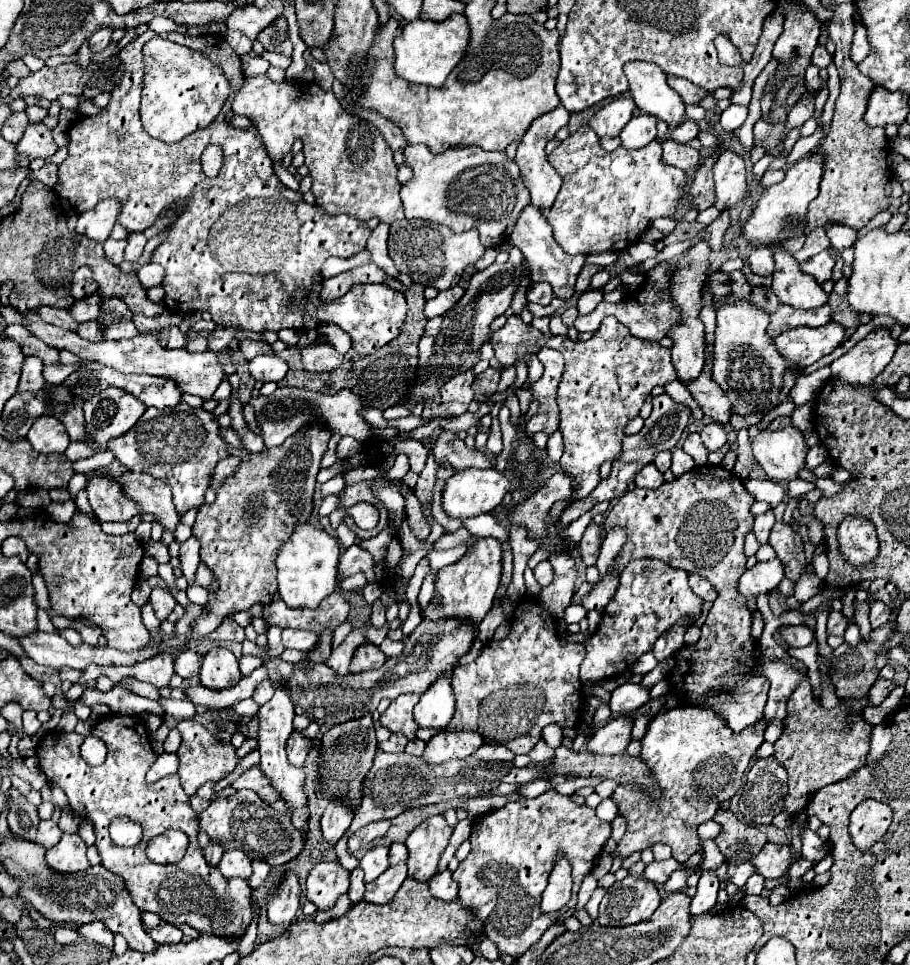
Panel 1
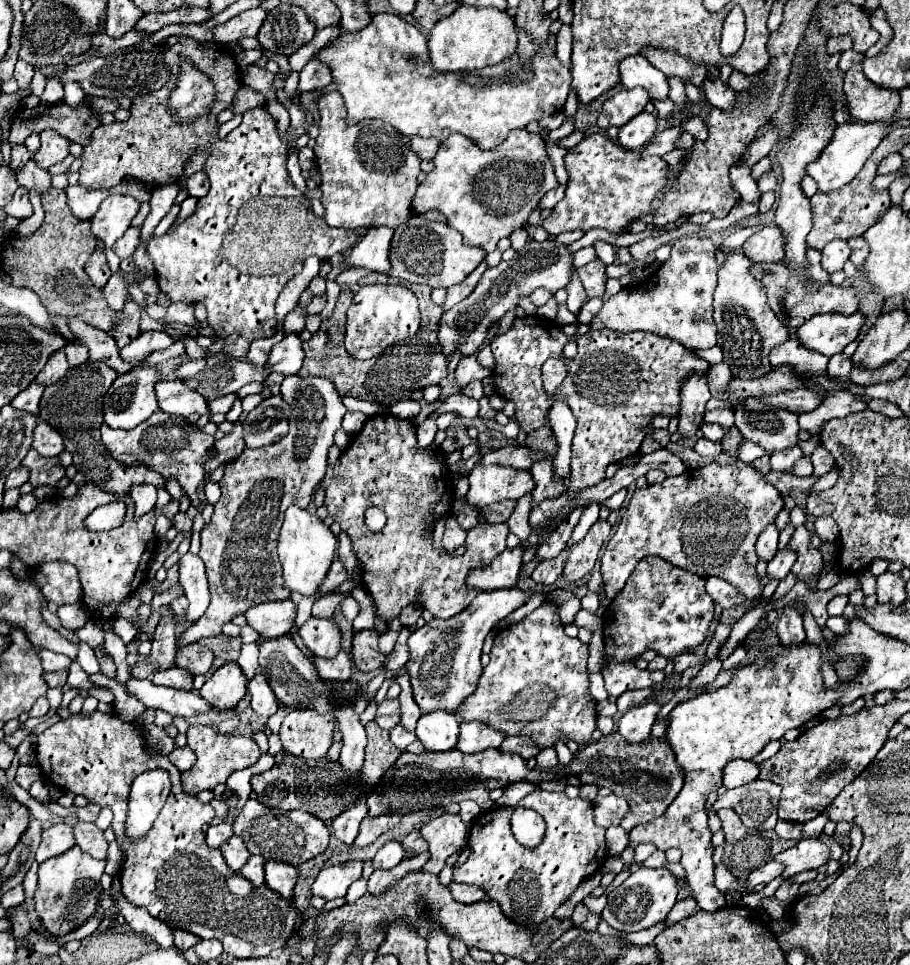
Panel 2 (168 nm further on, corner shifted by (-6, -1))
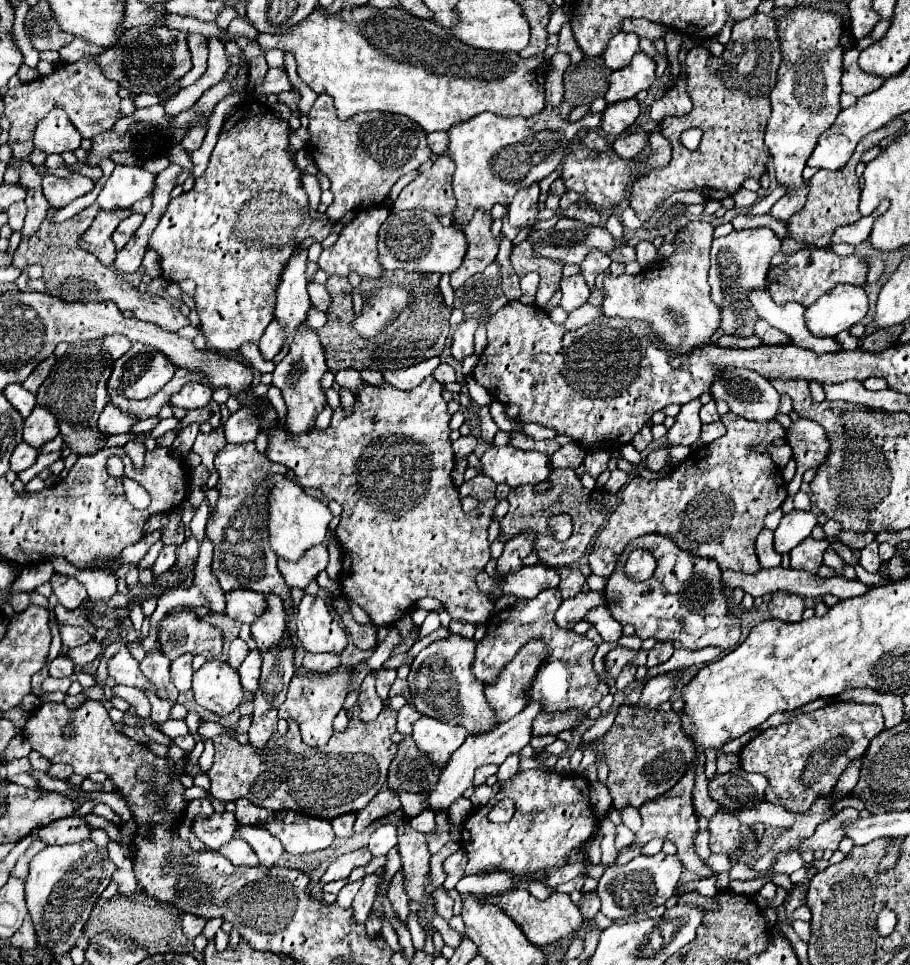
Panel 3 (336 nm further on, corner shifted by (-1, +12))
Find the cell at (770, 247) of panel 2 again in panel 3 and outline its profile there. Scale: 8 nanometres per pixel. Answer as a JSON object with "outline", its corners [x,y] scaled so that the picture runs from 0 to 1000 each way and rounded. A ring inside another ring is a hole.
{"outline":[[[882,189],[876,197],[867,197],[849,216],[847,216],[847,224],[854,228],[865,230],[874,220],[878,220],[885,209],[887,209],[887,201],[889,201],[889,189]]]}

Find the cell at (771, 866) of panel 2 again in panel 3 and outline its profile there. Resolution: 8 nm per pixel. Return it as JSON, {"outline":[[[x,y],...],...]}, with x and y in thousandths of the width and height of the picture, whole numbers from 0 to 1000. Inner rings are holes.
{"outline":[[[863,883],[860,887],[856,887],[856,891],[852,891],[852,899],[847,899],[847,904],[869,906],[878,899],[885,899],[885,893],[882,893],[880,885],[878,883]]]}

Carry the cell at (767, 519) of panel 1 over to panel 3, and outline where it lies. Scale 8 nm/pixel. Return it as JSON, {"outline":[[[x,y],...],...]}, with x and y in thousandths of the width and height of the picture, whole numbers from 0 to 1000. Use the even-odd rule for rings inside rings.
{"outline":[[[836,549],[836,553],[832,555],[832,576],[838,589],[849,589],[858,584],[858,574],[854,574],[851,568],[849,549]]]}

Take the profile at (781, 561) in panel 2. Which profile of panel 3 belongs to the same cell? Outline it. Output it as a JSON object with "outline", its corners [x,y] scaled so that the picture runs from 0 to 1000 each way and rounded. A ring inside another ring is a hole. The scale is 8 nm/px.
{"outline":[[[871,528],[863,533],[852,549],[852,570],[856,574],[869,572],[880,560],[885,560],[891,553],[896,543],[898,543],[898,537],[893,531]]]}

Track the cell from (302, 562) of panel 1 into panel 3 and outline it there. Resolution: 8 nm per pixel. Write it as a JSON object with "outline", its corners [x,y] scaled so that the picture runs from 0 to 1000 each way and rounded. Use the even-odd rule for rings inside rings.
{"outline":[[[304,491],[304,493],[298,493],[296,497],[300,499],[298,514],[296,514],[296,537],[293,537],[298,570],[313,580],[329,580],[329,576],[337,568],[357,562],[359,545],[366,535],[359,522],[335,512],[335,508],[329,502],[315,497],[313,493]]]}

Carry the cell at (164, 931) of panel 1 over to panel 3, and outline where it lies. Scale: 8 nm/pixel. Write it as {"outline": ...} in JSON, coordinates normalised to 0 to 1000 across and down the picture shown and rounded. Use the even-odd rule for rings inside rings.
{"outline":[[[214,947],[201,949],[201,964],[203,964],[203,970],[208,970],[210,974],[221,968],[225,958],[227,958],[227,951],[223,951],[223,949],[214,949]]]}

